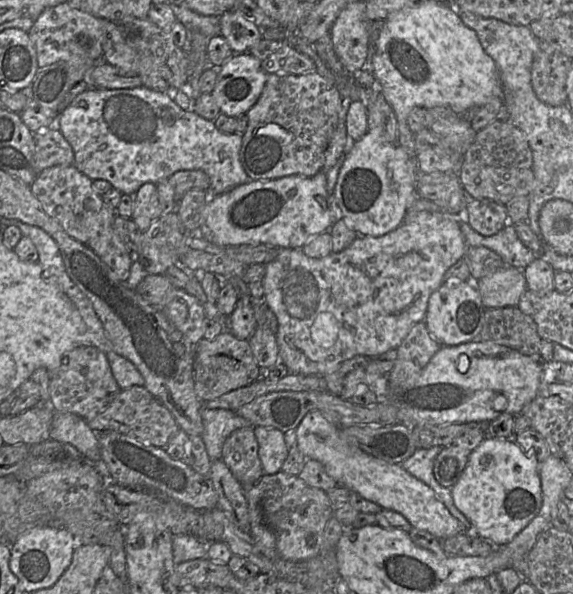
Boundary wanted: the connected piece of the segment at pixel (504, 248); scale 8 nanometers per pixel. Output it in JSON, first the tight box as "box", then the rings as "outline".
{"box":[460,218,536,269],"outline":[[[460,218],[460,229],[468,247],[483,246],[499,255],[502,260],[518,269],[525,269],[536,259],[536,255],[518,237],[514,225],[507,223],[493,236],[482,236]]]}

